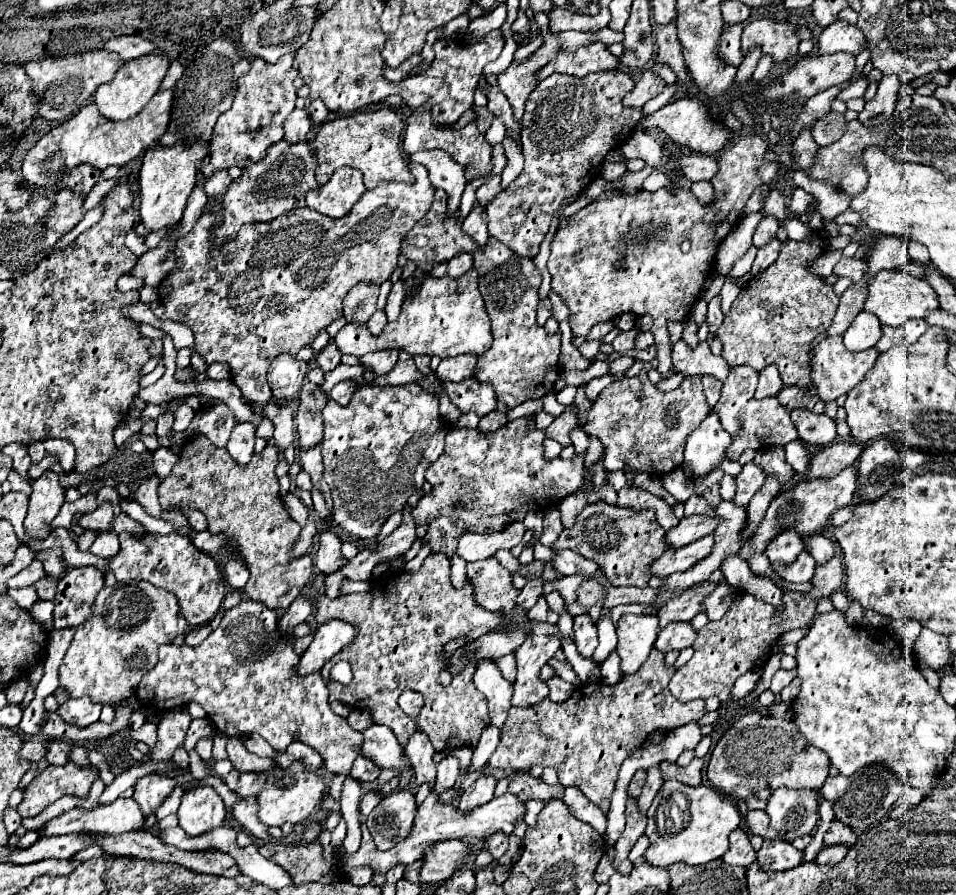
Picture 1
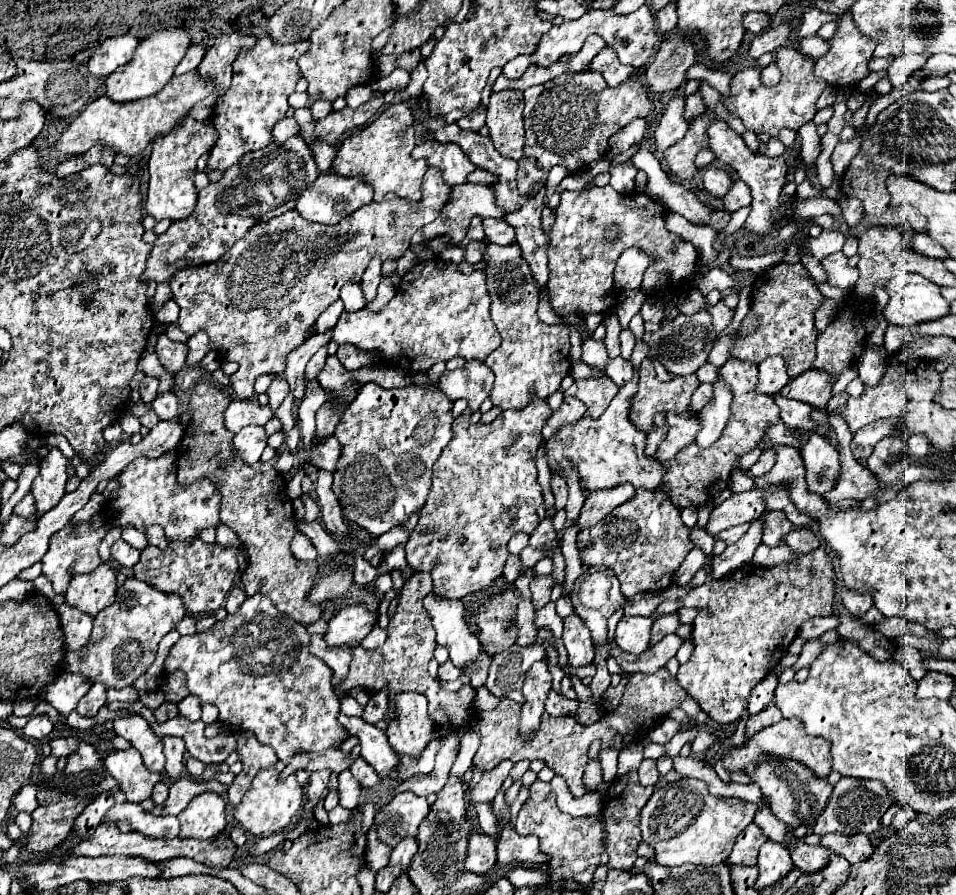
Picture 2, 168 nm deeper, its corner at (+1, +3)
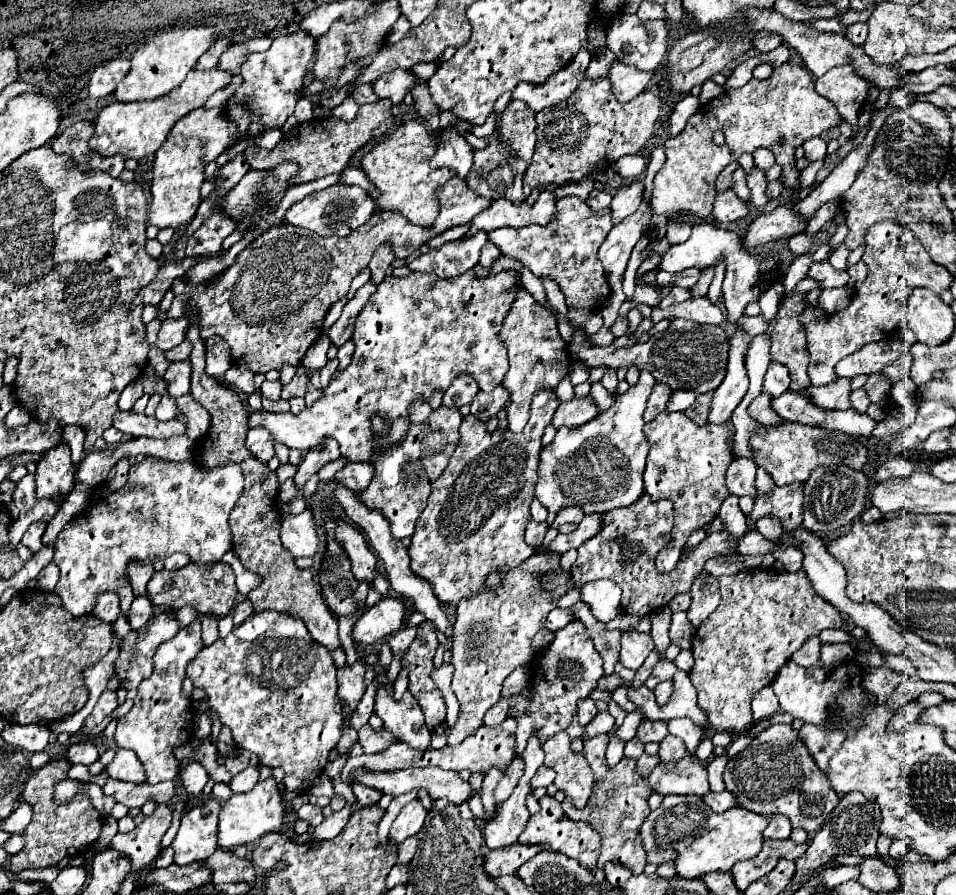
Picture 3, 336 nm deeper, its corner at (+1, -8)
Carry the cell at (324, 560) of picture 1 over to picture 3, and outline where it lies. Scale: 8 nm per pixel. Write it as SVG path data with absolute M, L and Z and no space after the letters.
M306 509L300 515L286 515L282 519L282 545L294 557L314 557L318 553L318 529L312 519L312 513Z

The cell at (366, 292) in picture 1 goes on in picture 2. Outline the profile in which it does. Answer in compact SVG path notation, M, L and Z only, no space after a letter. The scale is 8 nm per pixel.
M374 258L370 260L364 276L362 276L362 290L366 294L366 300L372 300L376 296L376 288L382 280L382 260Z

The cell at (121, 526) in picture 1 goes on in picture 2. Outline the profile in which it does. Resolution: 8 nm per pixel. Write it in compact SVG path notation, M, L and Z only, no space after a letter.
M150 526L150 528L146 530L146 534L148 534L150 544L154 544L154 546L158 546L158 548L166 548L166 546L168 546L168 538L164 536L164 530L162 530L160 526Z

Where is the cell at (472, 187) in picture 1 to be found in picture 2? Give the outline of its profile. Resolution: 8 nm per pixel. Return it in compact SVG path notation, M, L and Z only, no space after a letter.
M474 170L468 176L468 182L472 182L472 184L492 184L494 182L494 174L490 174L488 170Z

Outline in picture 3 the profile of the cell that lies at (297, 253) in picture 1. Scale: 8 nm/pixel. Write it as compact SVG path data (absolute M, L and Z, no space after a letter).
M458 177L448 179L442 187L438 187L434 191L434 195L440 201L440 213L430 227L418 227L418 225L410 223L398 211L378 211L370 217L370 221L366 225L358 227L358 231L352 231L346 237L320 237L302 227L282 223L282 225L268 229L260 237L256 237L242 253L236 255L234 263L228 269L214 275L210 281L200 281L194 285L194 283L186 281L184 277L180 277L180 279L174 279L170 289L174 291L176 297L186 295L186 291L188 291L188 303L186 303L184 315L188 317L190 323L198 325L200 337L208 339L208 337L220 335L230 345L232 359L236 363L244 363L252 373L268 373L270 369L282 369L284 365L298 367L304 353L312 345L312 341L322 335L322 323L324 323L324 317L326 317L330 305L348 293L350 281L364 267L368 267L372 255L376 253L376 249L380 245L388 243L398 259L406 259L420 245L428 243L428 239L440 235L442 231L446 231L450 227L470 223L470 219L474 215L478 215L478 211L482 211L482 209L486 209L486 205L490 205L490 199L478 197L474 191L468 189L466 181L462 181Z

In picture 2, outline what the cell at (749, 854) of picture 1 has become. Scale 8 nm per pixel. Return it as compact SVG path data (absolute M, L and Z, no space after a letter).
M750 824L742 836L738 836L736 846L728 858L728 864L746 864L746 866L756 866L758 862L758 850L760 846L768 840L768 836L762 832L760 826Z

